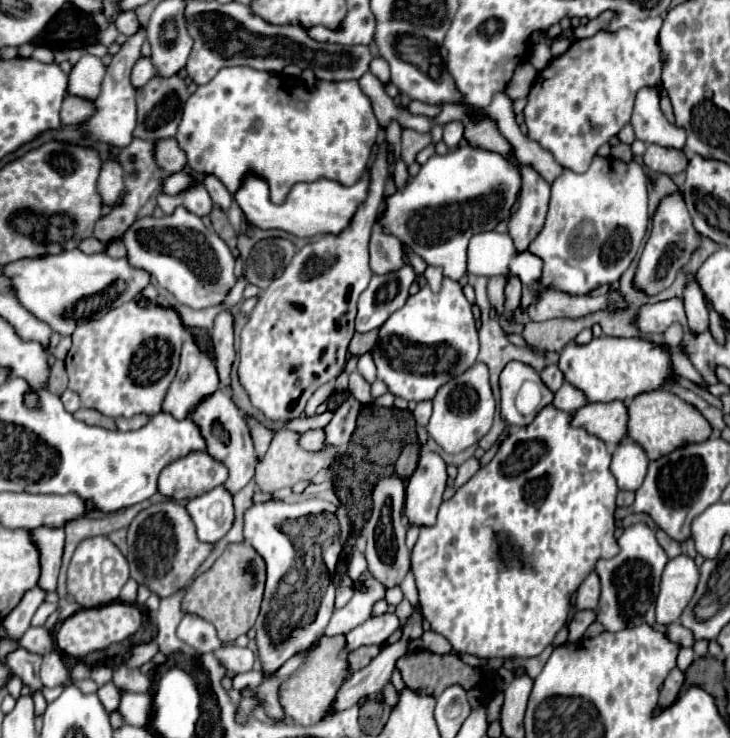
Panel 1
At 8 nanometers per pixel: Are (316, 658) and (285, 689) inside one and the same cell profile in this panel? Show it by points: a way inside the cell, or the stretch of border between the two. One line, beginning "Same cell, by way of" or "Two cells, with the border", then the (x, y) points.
Same cell, by way of (303, 676)

